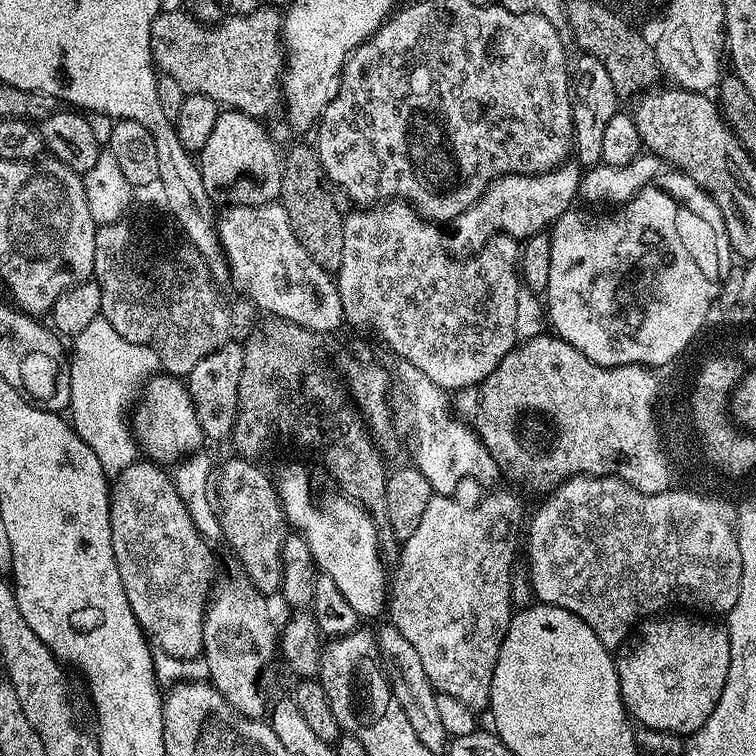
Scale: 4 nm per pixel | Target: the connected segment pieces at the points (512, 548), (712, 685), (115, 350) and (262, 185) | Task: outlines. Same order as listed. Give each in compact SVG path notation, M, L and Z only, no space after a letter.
M492 492L481 504L471 508L468 504L459 504L452 496L433 495L432 501L422 513L422 519L418 521L418 530L410 534L408 540L403 541L400 552L400 561L396 564L396 573L390 576L390 595L386 600L386 612L392 616L390 622L418 650L422 661L422 667L426 670L426 678L430 678L433 688L442 694L450 694L458 698L467 708L482 710L488 708L490 698L490 686L494 678L494 666L498 662L498 650L506 638L506 630L512 621L514 605L512 605L512 563L516 560L516 539L522 536L522 520L520 524L520 500L512 492Z
M672 614L645 619L627 641L620 645L618 655L615 657L620 693L625 708L635 719L637 716L645 724L645 729L655 730L661 734L669 734L668 732L695 734L710 718L718 698L722 698L722 690L726 686L730 670L730 642L727 631L721 625L719 628L716 624L707 624L704 621L707 619L697 618L692 614L668 615Z
M102 315L89 322L71 344L70 359L66 364L66 384L68 380L72 429L79 434L82 442L86 442L86 446L90 446L90 450L94 450L94 454L98 454L98 462L102 462L104 472L121 472L138 460L138 445L124 410L136 383L138 388L141 381L161 369L160 360L149 345L138 345L122 338Z
M235 110L221 111L220 117L214 122L214 130L210 130L210 138L206 138L206 146L202 146L198 153L200 173L205 185L216 188L228 188L235 180L252 180L249 184L236 184L232 192L237 201L245 204L267 204L275 201L280 195L280 177L282 167L281 153L276 153L276 144L268 137L261 121L255 116L247 116L244 112Z

